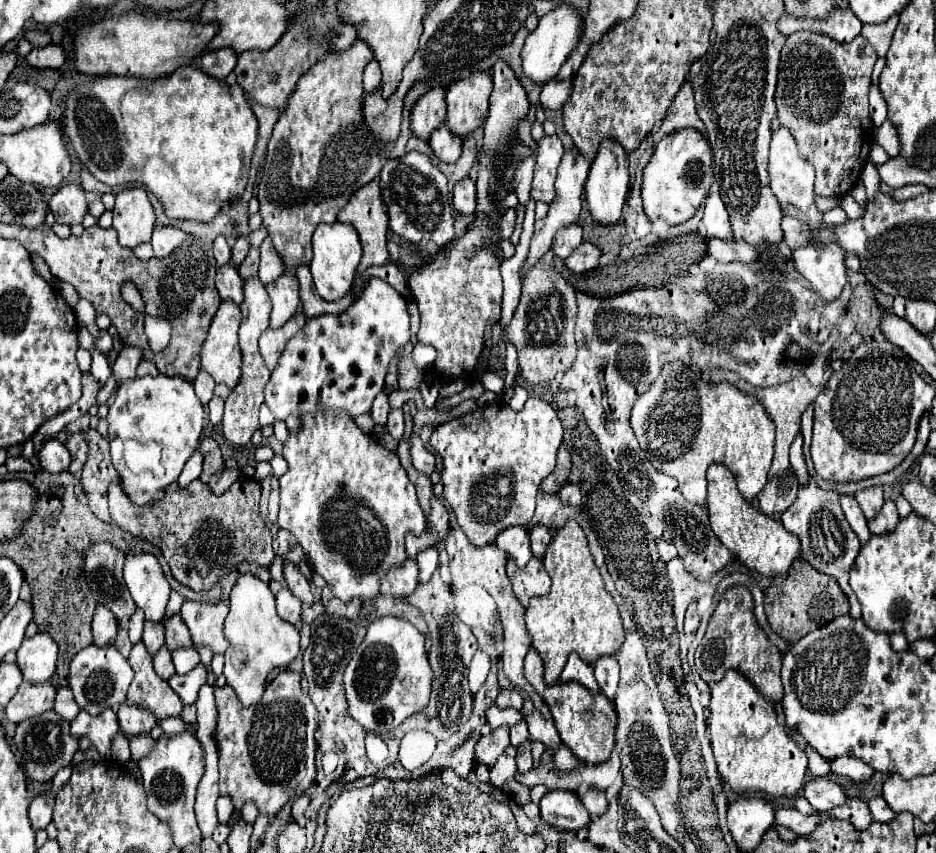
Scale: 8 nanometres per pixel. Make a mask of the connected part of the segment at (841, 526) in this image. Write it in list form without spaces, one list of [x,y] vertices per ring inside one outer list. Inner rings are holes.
[[[796,435],[796,439],[792,441],[790,465],[798,477],[800,489],[798,489],[798,499],[782,513],[782,523],[784,523],[786,531],[798,535],[800,545],[802,545],[802,559],[806,559],[820,573],[826,573],[838,581],[840,589],[846,593],[846,597],[850,601],[850,615],[854,619],[860,619],[862,617],[860,603],[848,585],[848,573],[850,573],[850,567],[854,565],[854,559],[858,557],[860,541],[854,535],[854,531],[850,529],[850,525],[846,523],[846,517],[842,515],[838,495],[832,491],[822,491],[808,475],[806,465],[804,465],[804,455],[802,455],[802,435]]]

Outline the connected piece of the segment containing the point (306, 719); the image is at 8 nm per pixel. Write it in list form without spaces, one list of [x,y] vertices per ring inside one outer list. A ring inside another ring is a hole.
[[[282,671],[260,703],[244,707],[232,687],[216,687],[218,721],[214,739],[220,755],[220,795],[228,795],[240,811],[252,801],[260,815],[274,819],[288,803],[316,781],[316,707],[300,689],[300,673]]]

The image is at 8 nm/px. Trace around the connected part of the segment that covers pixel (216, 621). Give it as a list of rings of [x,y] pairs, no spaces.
[[[186,601],[180,609],[182,621],[186,623],[194,649],[210,647],[214,655],[222,655],[228,647],[224,639],[224,619],[228,615],[228,601],[220,603],[200,603]]]

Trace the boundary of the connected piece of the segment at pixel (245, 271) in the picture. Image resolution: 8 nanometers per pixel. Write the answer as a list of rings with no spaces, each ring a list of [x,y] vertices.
[[[252,249],[246,259],[242,261],[242,265],[238,267],[238,273],[242,275],[242,281],[250,281],[250,277],[256,275],[256,267],[258,267],[258,249]]]

